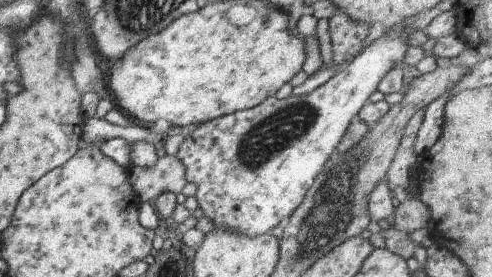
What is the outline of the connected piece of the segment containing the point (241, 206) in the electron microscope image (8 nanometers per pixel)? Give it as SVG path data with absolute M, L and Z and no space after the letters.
M404 20L399 26L385 30L381 37L343 64L323 85L305 95L291 93L280 100L267 96L253 107L203 122L194 130L184 131L184 138L173 156L182 161L186 182L195 183L193 198L197 207L207 219L211 219L215 228L232 230L252 238L269 233L279 221L286 220L293 213L317 174L321 173L324 163L336 151L336 145L349 122L357 117L358 109L368 101L367 97L376 89L388 69L401 63L408 47L405 45L407 34L403 30L411 22Z

